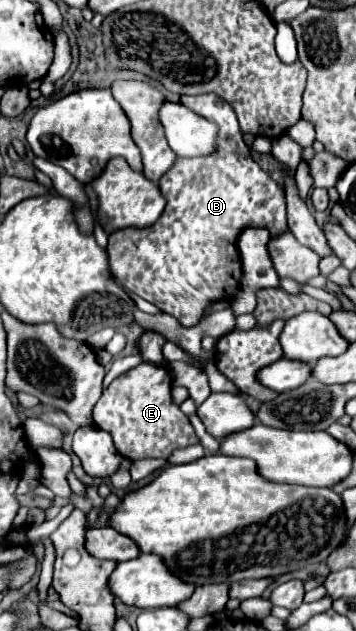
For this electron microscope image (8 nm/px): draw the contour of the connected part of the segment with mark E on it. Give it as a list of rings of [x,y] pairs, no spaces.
[[[143,361],[113,379],[97,401],[93,419],[99,429],[111,433],[117,451],[131,461],[147,457],[169,459],[175,449],[199,443],[187,415],[171,397],[171,375],[163,365]]]

